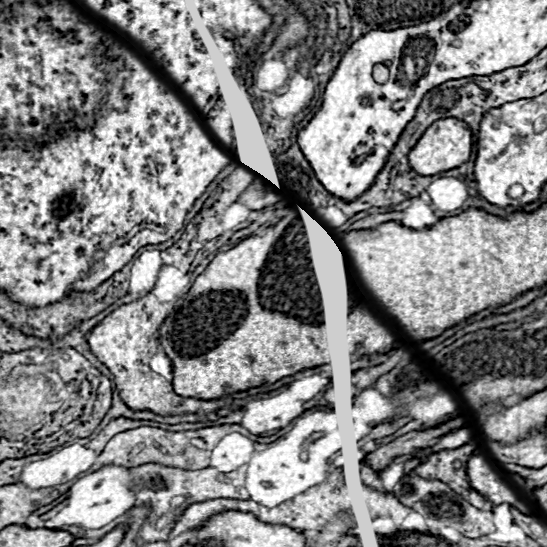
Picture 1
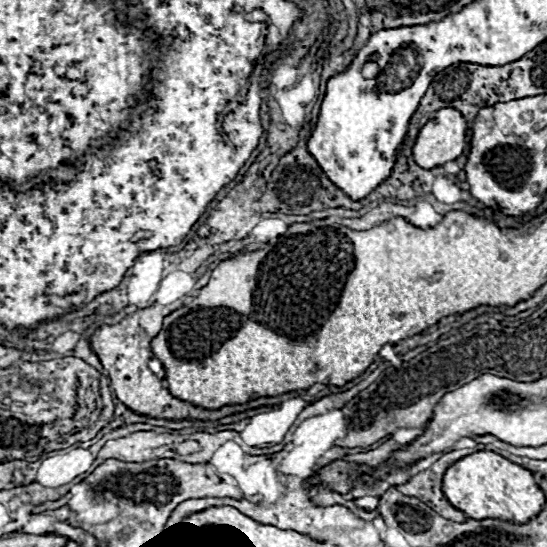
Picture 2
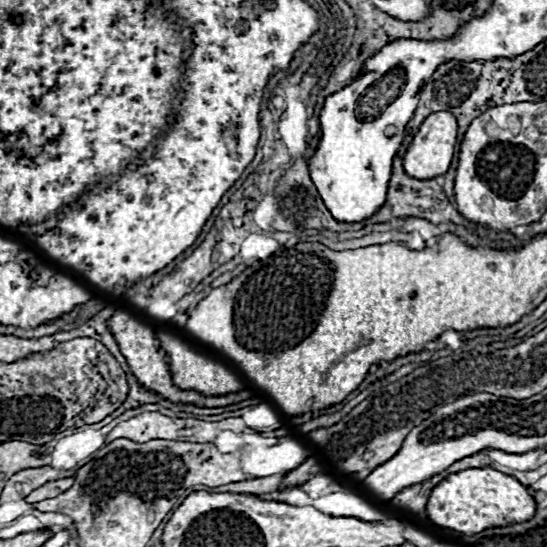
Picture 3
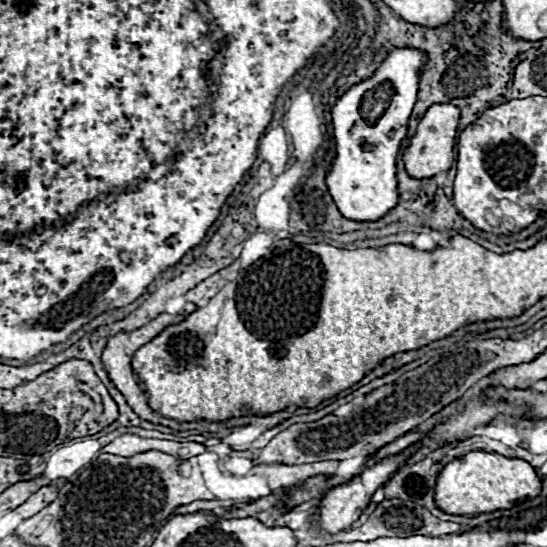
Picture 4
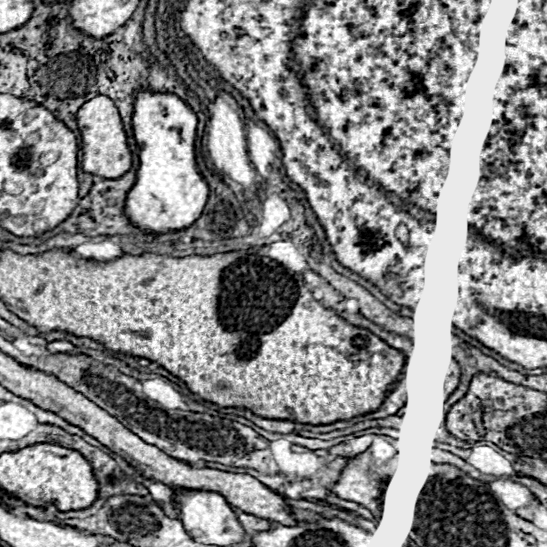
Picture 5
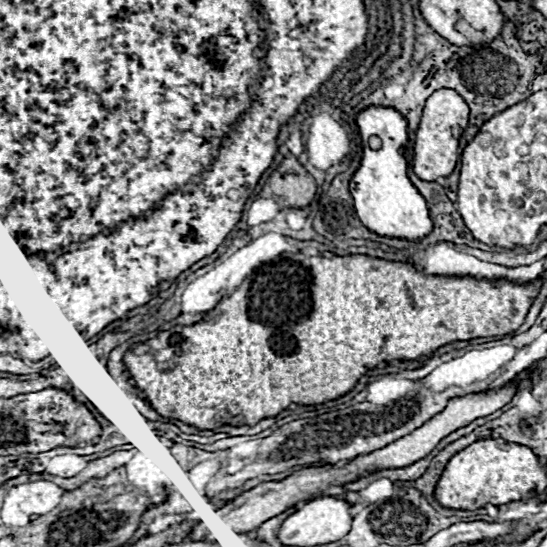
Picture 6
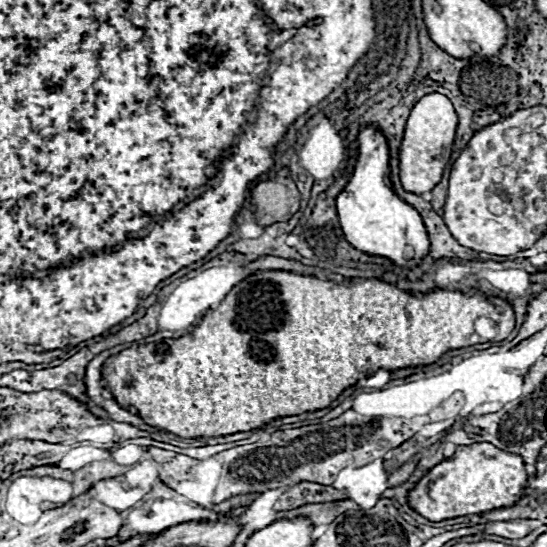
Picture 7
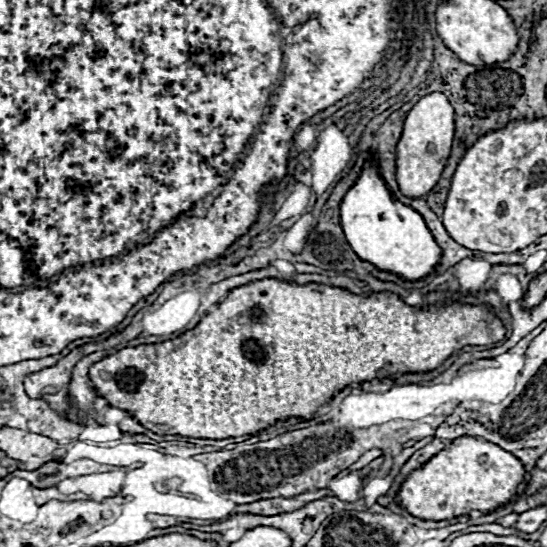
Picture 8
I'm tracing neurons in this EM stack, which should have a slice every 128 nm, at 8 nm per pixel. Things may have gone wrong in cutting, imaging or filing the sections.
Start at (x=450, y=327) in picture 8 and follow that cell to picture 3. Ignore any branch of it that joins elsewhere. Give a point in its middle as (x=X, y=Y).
(x=300, y=331)

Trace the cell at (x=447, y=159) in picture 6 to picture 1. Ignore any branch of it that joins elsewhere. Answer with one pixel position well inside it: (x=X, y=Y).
(x=445, y=147)

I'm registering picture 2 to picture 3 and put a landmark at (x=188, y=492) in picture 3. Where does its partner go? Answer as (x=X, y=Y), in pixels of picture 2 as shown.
(x=179, y=506)

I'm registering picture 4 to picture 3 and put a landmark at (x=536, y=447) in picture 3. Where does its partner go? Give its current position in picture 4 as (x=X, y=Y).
(x=545, y=432)

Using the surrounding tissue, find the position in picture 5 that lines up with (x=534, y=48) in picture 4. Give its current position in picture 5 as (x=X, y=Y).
(x=9, y=47)

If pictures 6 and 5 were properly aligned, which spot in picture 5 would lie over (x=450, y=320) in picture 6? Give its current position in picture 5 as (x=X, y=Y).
(x=92, y=322)

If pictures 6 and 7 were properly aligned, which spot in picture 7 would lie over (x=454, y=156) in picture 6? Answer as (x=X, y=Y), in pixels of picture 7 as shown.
(x=443, y=163)

